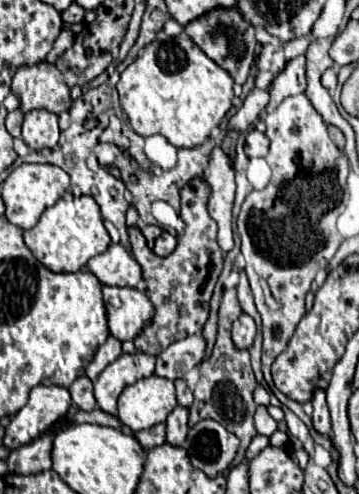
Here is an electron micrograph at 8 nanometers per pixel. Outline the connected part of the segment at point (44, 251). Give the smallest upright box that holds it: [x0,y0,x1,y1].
[24,196,110,272]

